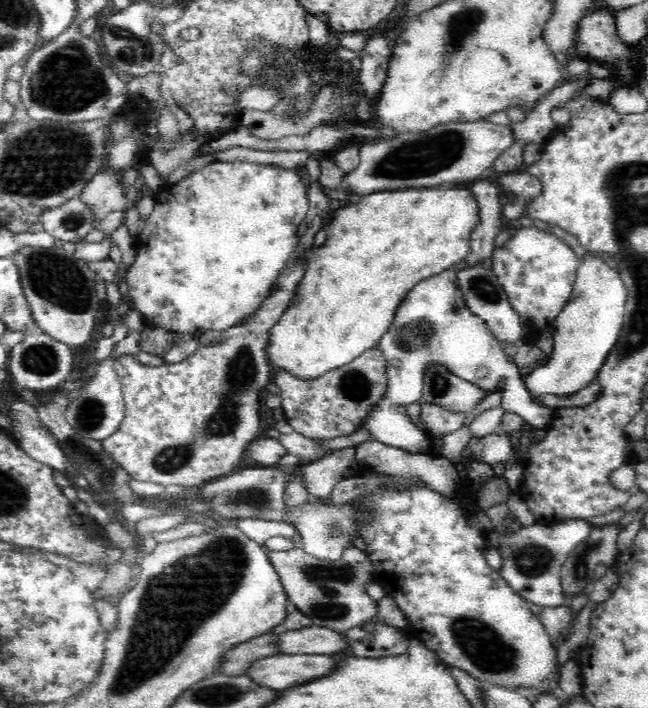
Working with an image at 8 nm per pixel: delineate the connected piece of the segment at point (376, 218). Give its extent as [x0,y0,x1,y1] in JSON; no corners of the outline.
[266,182,479,380]

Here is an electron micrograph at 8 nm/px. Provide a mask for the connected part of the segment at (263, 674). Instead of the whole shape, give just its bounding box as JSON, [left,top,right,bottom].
[246,652,338,690]

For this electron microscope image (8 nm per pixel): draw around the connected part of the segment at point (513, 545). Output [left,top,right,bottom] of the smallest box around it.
[485,519,594,609]

